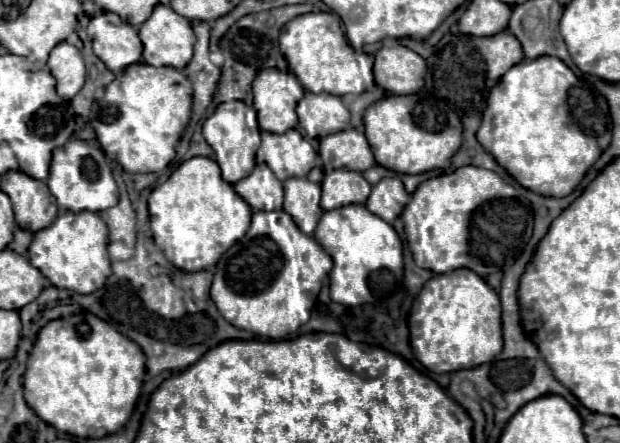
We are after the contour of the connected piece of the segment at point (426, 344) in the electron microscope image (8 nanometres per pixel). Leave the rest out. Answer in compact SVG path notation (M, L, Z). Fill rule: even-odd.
M460 268L452 270L448 274L434 274L420 292L418 308L422 312L422 318L418 326L410 326L412 338L410 346L418 362L422 362L430 372L444 374L444 372L456 372L456 370L476 368L484 362L490 362L494 356L502 351L502 322L501 305L498 294L472 270Z

